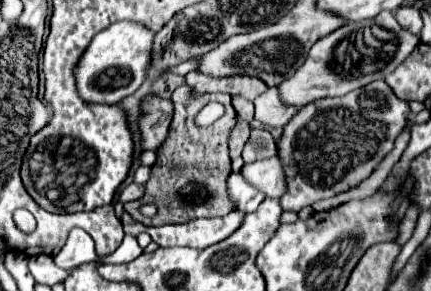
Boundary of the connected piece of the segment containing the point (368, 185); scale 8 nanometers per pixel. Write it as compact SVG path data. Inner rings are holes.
M409 121L407 129L403 129L401 135L399 135L399 139L395 141L393 151L381 161L375 171L367 179L359 183L357 187L346 191L345 193L314 203L312 205L314 211L326 211L350 200L364 199L376 193L391 172L393 165L401 158L401 153L405 151L405 147L407 147L407 143L409 143L409 139L411 139L411 137L409 137L409 135L411 135L411 127L413 127L413 123Z

